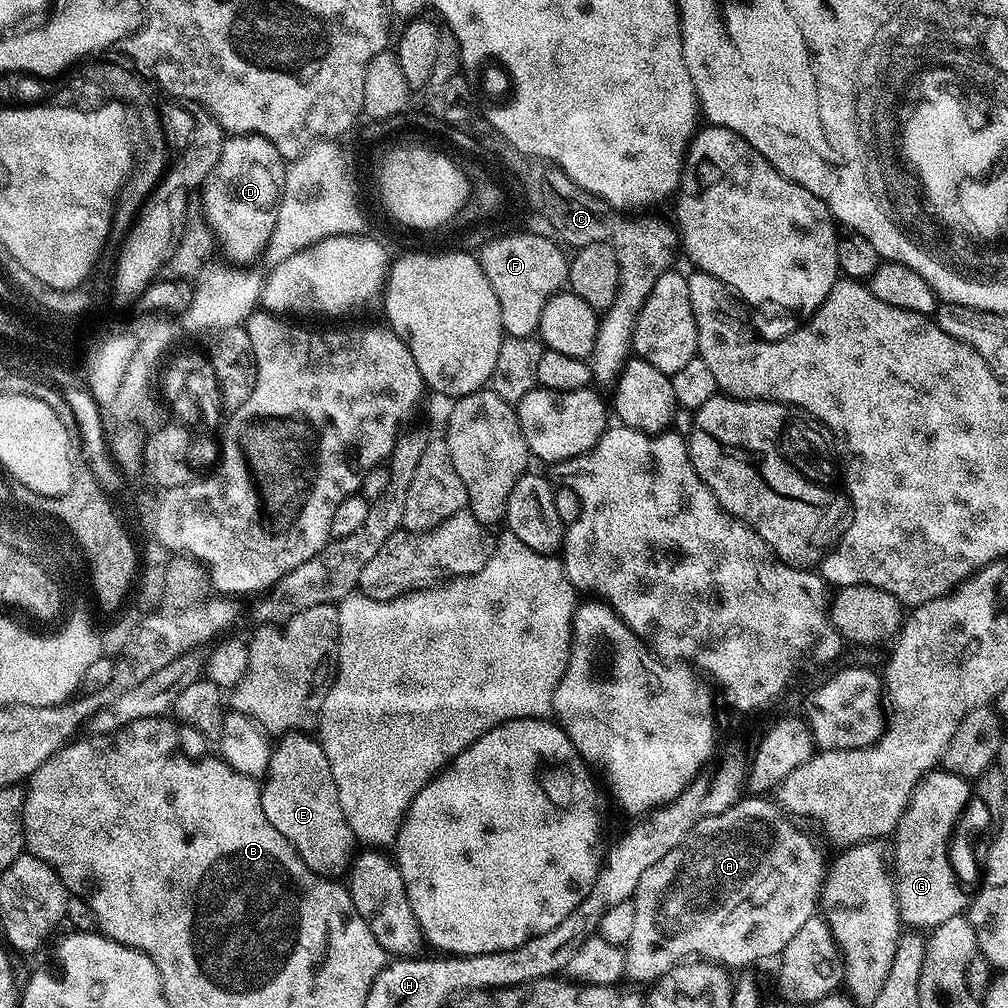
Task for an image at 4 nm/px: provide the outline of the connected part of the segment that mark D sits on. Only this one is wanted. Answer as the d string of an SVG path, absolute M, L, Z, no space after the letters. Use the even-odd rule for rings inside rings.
M249 134L229 135L225 139L222 154L218 154L218 164L214 166L214 170L210 170L198 192L204 220L216 239L219 251L224 251L225 261L236 266L248 266L259 252L263 253L267 249L274 230L276 210L280 207L280 194L284 190L285 171L284 157L278 154L278 150L274 150L274 146L266 138Z

